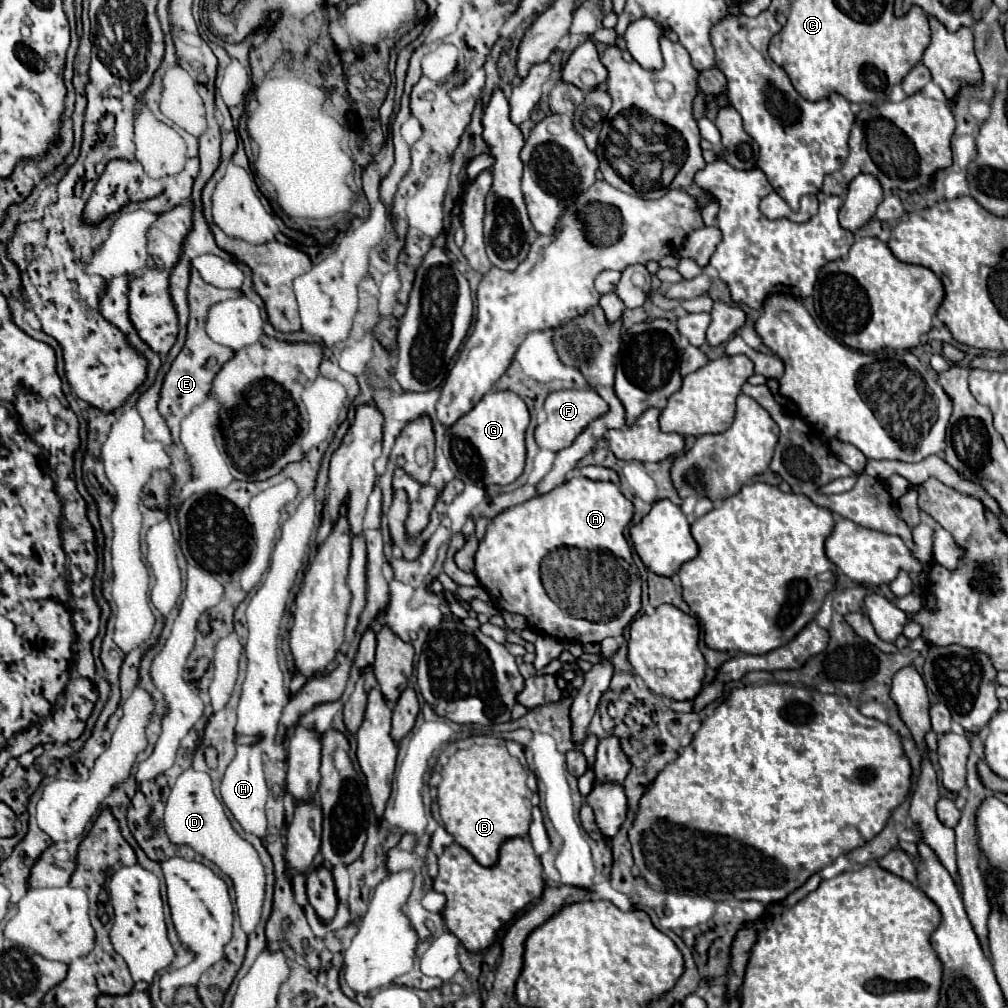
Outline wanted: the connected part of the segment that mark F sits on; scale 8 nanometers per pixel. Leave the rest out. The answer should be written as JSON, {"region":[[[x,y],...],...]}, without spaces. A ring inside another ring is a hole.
{"region":[[[570,389],[570,391],[556,391],[550,393],[546,403],[544,403],[544,411],[546,411],[546,421],[542,425],[536,427],[536,443],[540,449],[548,449],[548,451],[560,451],[566,449],[574,443],[574,439],[586,429],[588,423],[592,423],[596,417],[602,417],[604,413],[608,413],[608,403],[594,391],[594,389]]]}

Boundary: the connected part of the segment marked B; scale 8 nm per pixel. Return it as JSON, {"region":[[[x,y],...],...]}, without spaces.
{"region":[[[474,745],[466,751],[456,751],[442,769],[442,783],[438,785],[440,817],[454,841],[472,853],[480,865],[492,867],[504,841],[528,835],[532,791],[526,779],[528,775],[520,761],[500,745]]]}

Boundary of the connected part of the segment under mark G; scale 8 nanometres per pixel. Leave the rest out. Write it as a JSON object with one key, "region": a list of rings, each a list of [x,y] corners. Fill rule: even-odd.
{"region":[[[490,391],[482,401],[446,431],[444,457],[452,471],[466,473],[480,485],[508,485],[514,483],[526,463],[524,435],[530,423],[528,407],[512,391]]]}

